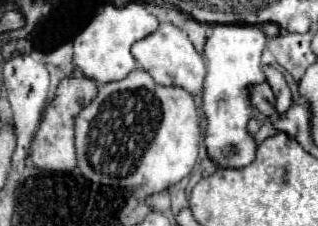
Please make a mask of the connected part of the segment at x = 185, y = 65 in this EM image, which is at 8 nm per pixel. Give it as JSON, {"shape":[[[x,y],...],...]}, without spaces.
{"shape":[[[161,23],[157,31],[147,35],[145,39],[137,41],[131,47],[131,55],[135,57],[137,65],[147,71],[155,83],[165,85],[165,87],[181,87],[193,97],[197,97],[203,91],[203,79],[205,79],[205,61],[203,57],[195,51],[193,43],[187,39],[185,31],[171,23]]]}

